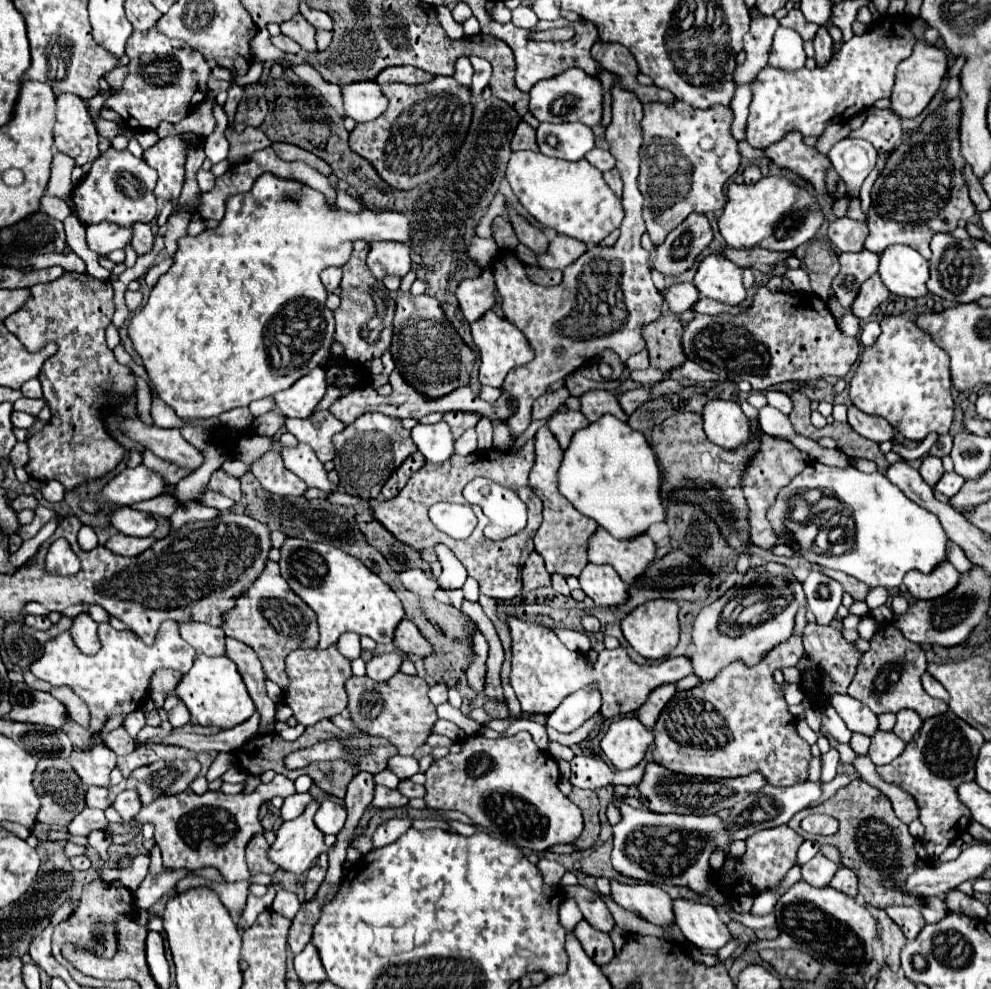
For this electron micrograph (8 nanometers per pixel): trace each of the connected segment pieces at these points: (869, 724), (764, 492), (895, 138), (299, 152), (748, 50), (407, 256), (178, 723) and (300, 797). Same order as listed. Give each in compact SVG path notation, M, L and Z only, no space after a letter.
M837 694L829 700L829 704L837 710L837 714L849 726L849 730L865 736L873 736L879 730L877 716L859 700L853 700L847 694Z
M767 434L759 436L759 450L747 462L745 474L741 478L743 496L745 496L747 508L749 508L749 538L751 538L751 544L755 544L759 548L765 548L765 550L771 550L773 546L779 544L779 536L775 534L771 522L767 520L767 510L775 502L779 490L785 488L789 484L789 480L793 480L793 476L797 476L807 464L809 464L807 454L797 450L791 442L787 442L783 438L767 436Z
M871 108L865 124L859 130L849 132L849 138L869 140L879 154L889 152L901 142L901 118L891 110Z
M273 144L273 150L277 152L277 156L281 156L283 160L287 162L293 162L293 160L301 160L305 164L309 164L311 168L317 168L323 176L329 176L331 174L331 168L327 162L323 162L321 158L317 158L315 154L303 150L303 148L297 148L293 144Z
M773 16L751 18L751 30L743 38L743 50L747 54L747 60L733 72L733 82L737 86L751 82L757 76L757 72L767 64L767 54L777 26L779 22Z
M373 242L367 264L379 280L387 274L405 276L411 270L411 250L397 242Z
M179 702L173 710L169 710L169 722L175 726L175 728L181 728L181 726L185 726L185 724L189 724L191 722L191 716L189 716L189 710L185 708L185 704L183 702Z
M309 792L287 796L285 802L283 802L283 806L281 806L281 818L283 818L283 820L293 820L295 816L303 814L305 806L307 806L311 800L313 800L313 798L311 798Z

